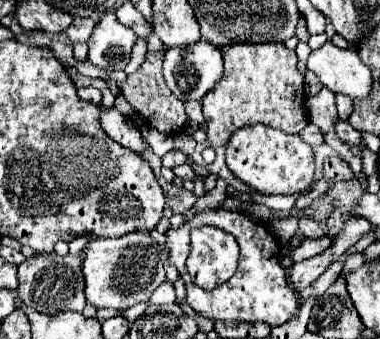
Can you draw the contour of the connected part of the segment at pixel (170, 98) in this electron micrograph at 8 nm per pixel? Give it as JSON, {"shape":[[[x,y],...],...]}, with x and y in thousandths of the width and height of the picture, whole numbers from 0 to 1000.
{"shape":[[[397,97],[397,109],[387,115],[387,174],[382,186],[329,233],[318,268],[324,286],[334,292],[334,304],[376,345],[387,351],[387,363],[434,392],[434,398],[466,398],[482,386],[482,369],[492,363],[492,333],[482,304],[445,268],[445,257],[429,239],[429,215],[424,215],[424,186],[429,186],[429,156],[434,156],[434,133],[424,133],[424,115]]]}

